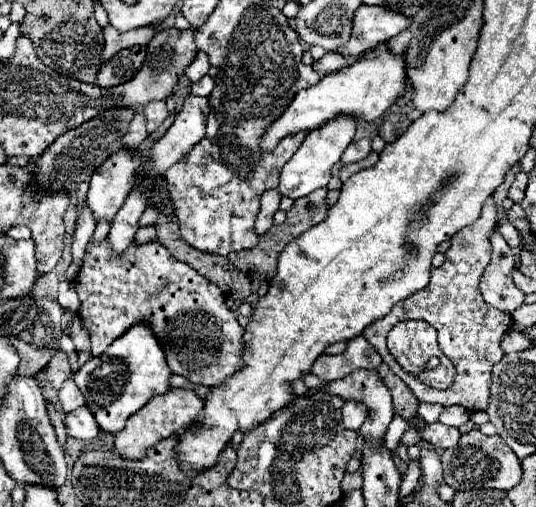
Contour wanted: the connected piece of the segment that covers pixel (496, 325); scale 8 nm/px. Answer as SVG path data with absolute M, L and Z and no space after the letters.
M489 196L489 200L485 200L485 204L483 204L481 216L473 224L461 228L457 234L451 236L451 240L449 240L451 246L445 252L445 262L443 262L443 266L431 270L431 282L423 290L397 302L385 318L375 320L373 324L369 324L363 330L363 336L377 348L377 352L389 364L389 368L393 372L395 372L395 364L391 364L391 354L387 350L385 338L387 338L387 332L397 322L421 318L421 320L427 320L437 330L439 348L455 364L457 376L455 376L455 382L447 390L415 388L413 394L421 402L437 402L443 406L459 404L459 406L467 408L469 412L487 410L491 366L503 358L503 350L501 350L499 342L501 342L501 336L513 324L511 314L501 312L501 310L493 308L491 304L485 304L481 290L479 290L479 280L489 264L489 254L491 254L489 252L489 236L495 228L497 228L497 206L495 206L495 198Z

